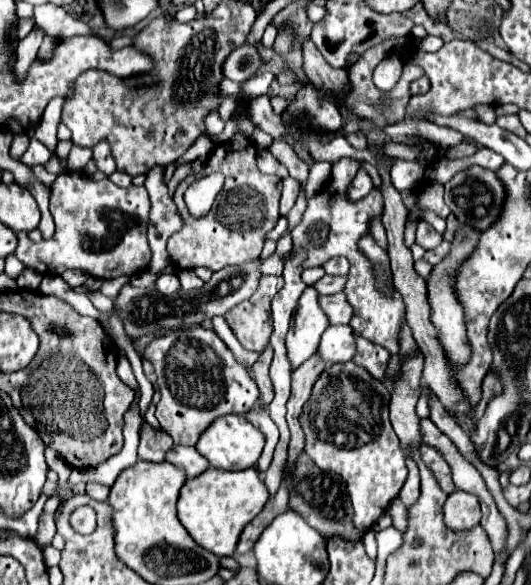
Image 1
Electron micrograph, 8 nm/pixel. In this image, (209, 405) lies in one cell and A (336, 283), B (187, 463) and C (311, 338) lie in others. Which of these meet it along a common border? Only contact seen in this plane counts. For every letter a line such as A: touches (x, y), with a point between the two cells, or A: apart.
A: apart
B: touches (184, 444)
C: apart

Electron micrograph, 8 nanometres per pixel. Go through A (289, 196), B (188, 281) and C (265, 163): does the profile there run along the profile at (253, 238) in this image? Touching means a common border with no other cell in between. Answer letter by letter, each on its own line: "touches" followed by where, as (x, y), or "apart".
A: touches (280, 197)
B: touches (184, 269)
C: touches (262, 171)

